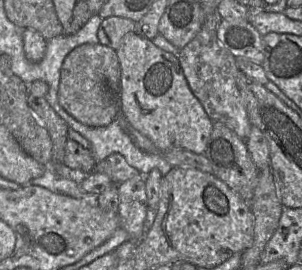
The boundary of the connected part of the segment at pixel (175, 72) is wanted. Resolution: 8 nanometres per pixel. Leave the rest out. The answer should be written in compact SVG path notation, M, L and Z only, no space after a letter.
M129 32L123 36L116 55L120 67L119 114L133 128L150 139L160 151L185 149L196 154L204 154L212 132L213 121L192 93L178 57L163 51L151 40L136 32Z

